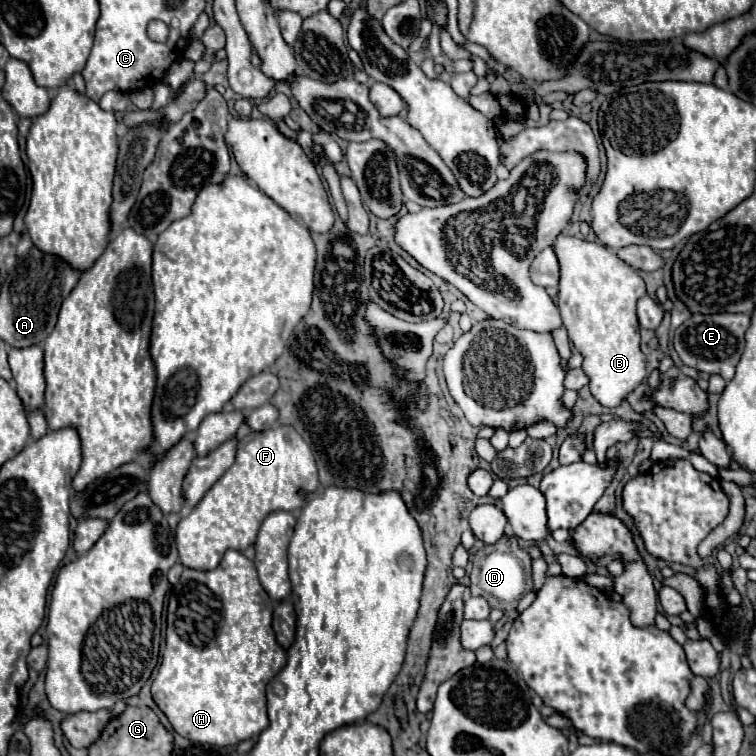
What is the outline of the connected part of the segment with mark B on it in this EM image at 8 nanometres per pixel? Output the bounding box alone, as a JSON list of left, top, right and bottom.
[553,234,645,408]

